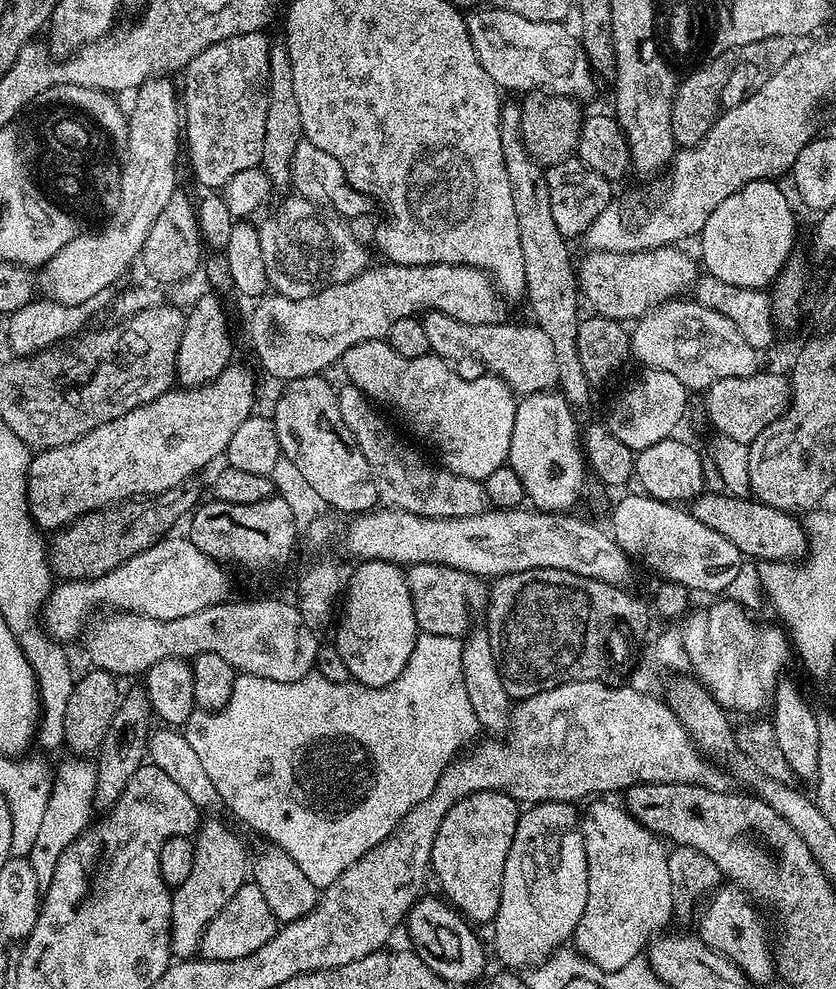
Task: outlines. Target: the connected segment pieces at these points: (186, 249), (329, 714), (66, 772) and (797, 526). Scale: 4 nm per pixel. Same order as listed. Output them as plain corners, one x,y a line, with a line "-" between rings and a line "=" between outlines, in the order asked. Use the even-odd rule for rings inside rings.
177,190
170,198
169,202
162,209
162,214
154,221
154,226
150,234
146,237
144,249
142,249
139,259
144,262
144,268
160,284
176,284
179,280
184,280
187,276
192,276
202,264
202,241
200,238
200,218
197,205
188,196
183,196
183,191
=
420,632
402,674
394,678
394,682
381,688
367,688
366,685
355,682
328,684
321,686
322,688
300,688
304,686
299,683
287,684
274,682
270,678
237,675
230,702
224,708
219,712
193,711
186,725
188,741
198,753
198,759
202,761
210,782
214,782
214,790
218,790
223,807
228,807
242,823
249,824
254,831
269,836
275,847
286,850
286,854
294,858
302,874
306,874
306,878
310,878
310,882
314,882
318,890
329,888
350,865
358,862
371,848
381,844
399,828
400,820
416,804
421,804
432,794
444,769
452,763
448,758
448,732
456,732
456,700
464,700
466,693
462,664
462,654
466,648
460,643
454,636
435,636
-
408,672
448,672
448,680
452,680
452,684
408,684
=
68,758
64,765
54,772
52,797
46,806
46,815
42,817
42,827
38,829
38,838
34,842
34,850
30,850
27,860
32,863
34,873
41,886
47,886
54,878
54,870
58,866
58,858
72,842
86,831
93,823
94,790
96,789
95,763
80,760
84,758
=
711,490
701,492
691,505
690,511
702,523
710,526
711,530
725,535
745,557
757,558
759,561
786,560
792,562
807,553
808,534
804,530
803,523
793,513
763,504
755,498
720,492
711,492

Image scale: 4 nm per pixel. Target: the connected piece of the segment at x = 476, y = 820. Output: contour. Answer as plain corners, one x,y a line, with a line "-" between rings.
473,792
451,808
434,838
431,871
434,876
436,872
440,879
445,892
443,895
469,921
492,922
496,919
506,854
510,854
510,842
514,842
514,830
518,821
520,812
517,801
507,792

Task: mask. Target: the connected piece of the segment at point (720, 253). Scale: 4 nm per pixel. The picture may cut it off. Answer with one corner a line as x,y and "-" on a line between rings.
755,180
746,186
742,186
742,190
738,190
738,194
730,194
730,198
726,198
726,202
722,202
722,206
718,206
714,210
714,214
710,214
710,222
706,222
704,231
698,237
700,243
700,252
704,255
702,258
703,267
706,269
707,275
714,278
722,278
722,282
730,282
730,286
742,286
743,288
759,288
767,289
769,285
775,281
776,277
784,268
784,265
789,263
792,252
792,243
796,240
796,216
792,213
792,208
788,205
788,196
779,188
779,183
776,180

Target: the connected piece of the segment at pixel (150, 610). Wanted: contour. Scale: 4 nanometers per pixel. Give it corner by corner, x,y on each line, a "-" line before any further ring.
169,534
158,543
151,544
146,551
134,554
134,558
122,562
122,566
110,570
105,576
95,576
92,580
65,580
57,583
42,609
42,624
47,635
57,642
74,639
84,628
84,612
92,612
95,608
121,608
124,612
149,616
152,620
163,622
189,616
198,610
209,608
211,604
225,603
229,599
225,565
202,554
202,550
198,550
187,535
176,535

